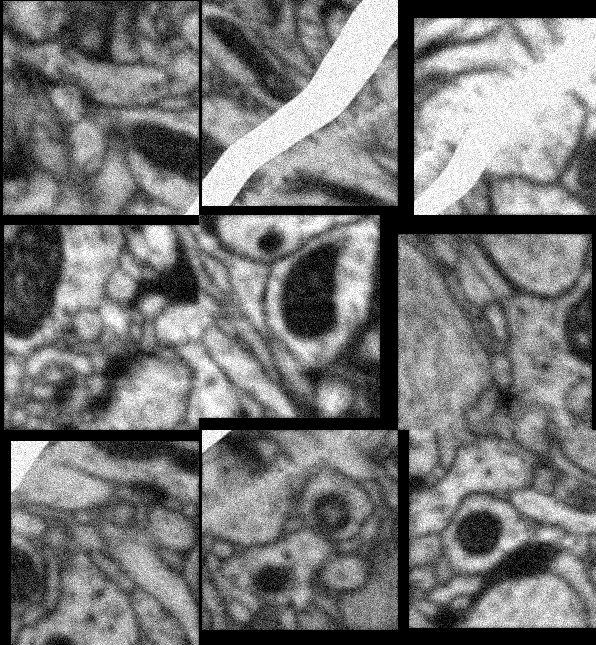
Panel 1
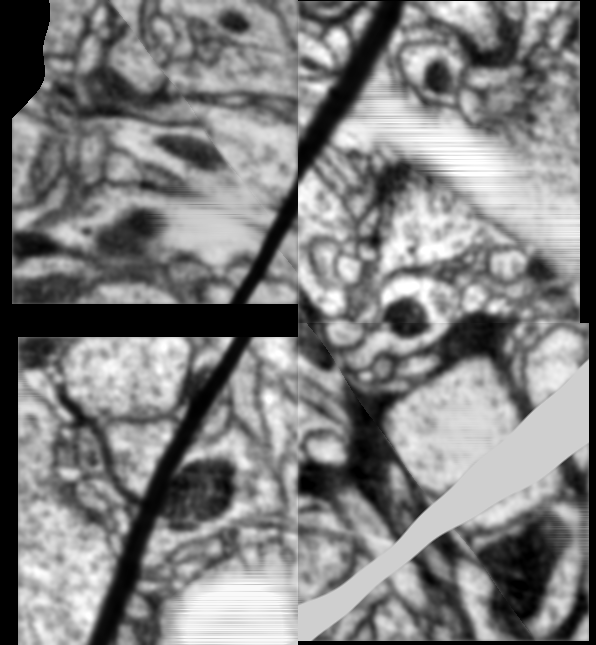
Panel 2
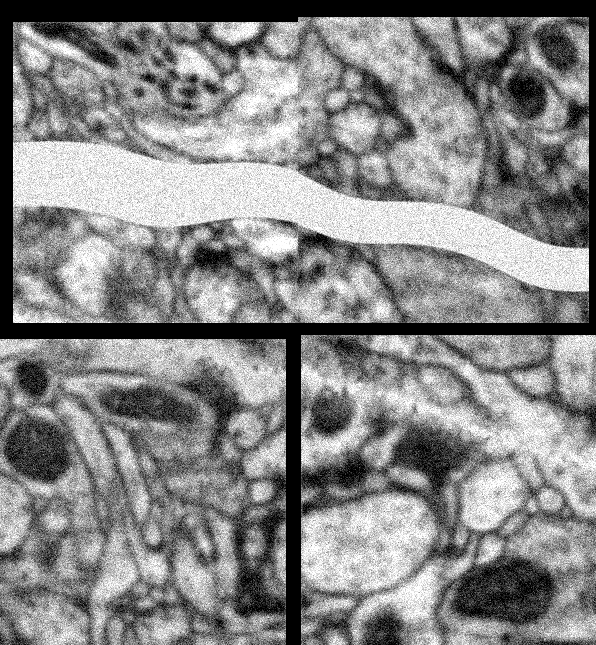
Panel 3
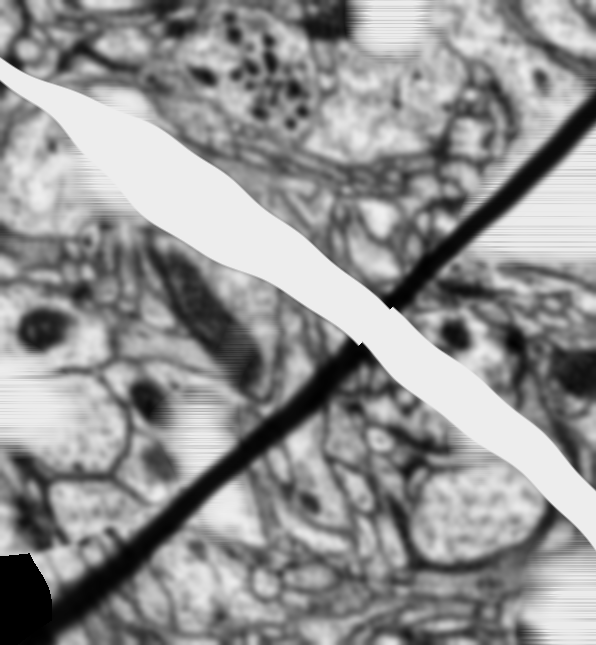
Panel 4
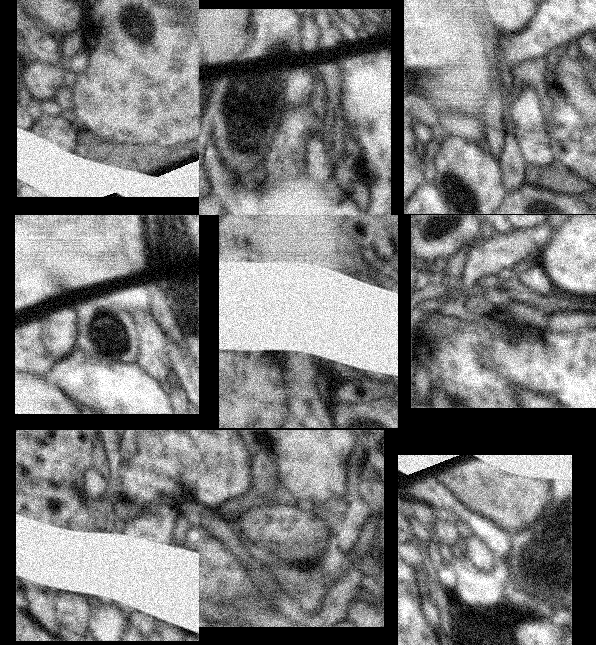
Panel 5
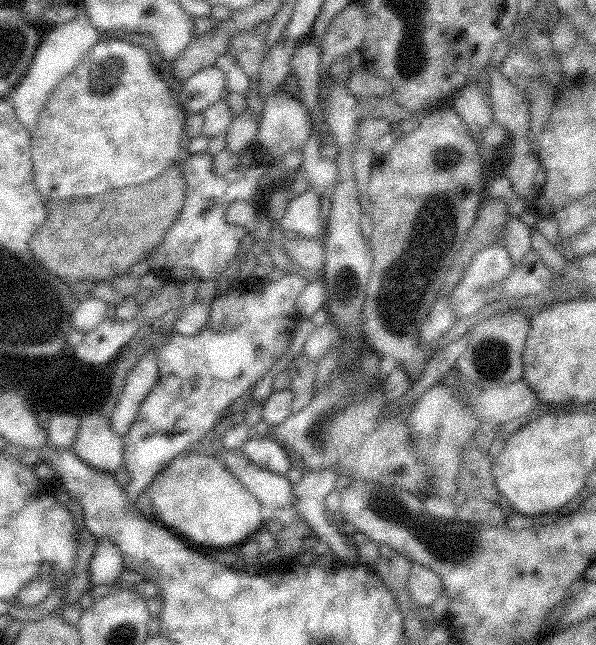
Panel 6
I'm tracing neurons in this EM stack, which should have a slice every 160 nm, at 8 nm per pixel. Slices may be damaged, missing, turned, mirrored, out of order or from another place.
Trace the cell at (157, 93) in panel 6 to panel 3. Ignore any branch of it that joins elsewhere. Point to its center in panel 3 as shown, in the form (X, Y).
(441, 164)

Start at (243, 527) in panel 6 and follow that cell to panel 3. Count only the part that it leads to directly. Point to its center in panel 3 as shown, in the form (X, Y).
(367, 546)

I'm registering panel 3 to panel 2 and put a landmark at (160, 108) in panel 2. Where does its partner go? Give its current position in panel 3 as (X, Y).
(22, 115)

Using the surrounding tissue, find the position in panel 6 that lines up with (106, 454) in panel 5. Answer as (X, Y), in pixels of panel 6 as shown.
(334, 38)

